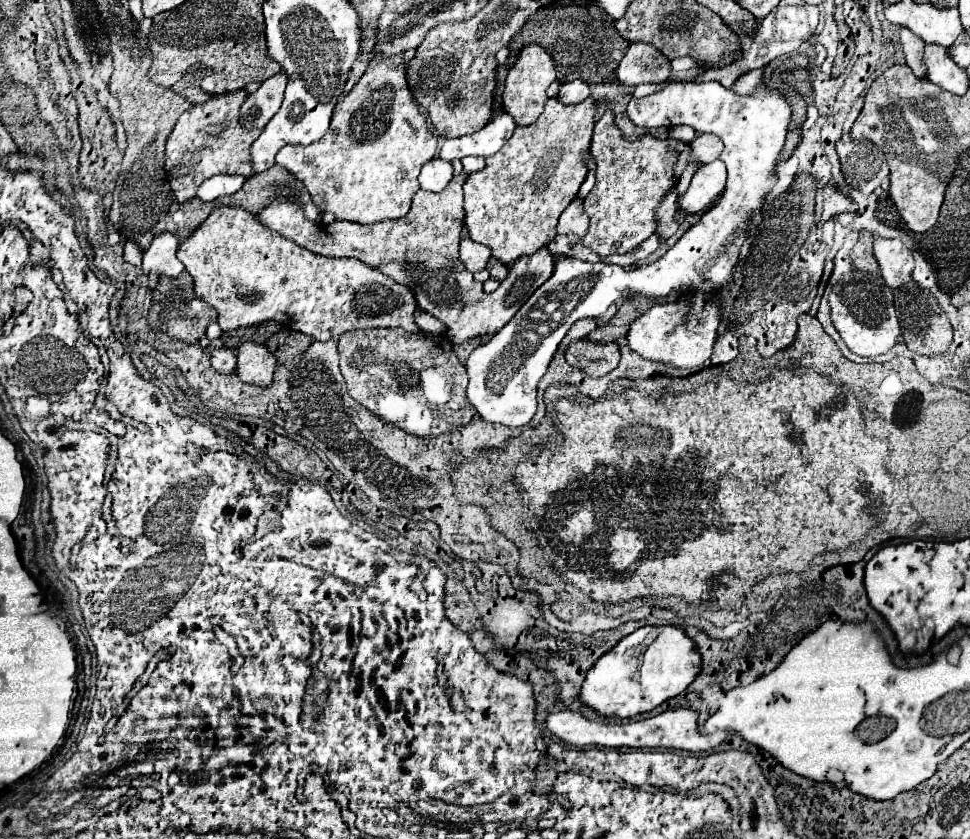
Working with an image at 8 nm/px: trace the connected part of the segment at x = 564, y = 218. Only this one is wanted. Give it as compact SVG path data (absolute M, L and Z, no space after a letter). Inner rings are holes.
M576 197L576 199L566 207L566 211L560 215L558 233L560 233L560 235L564 235L564 233L574 233L574 235L578 235L578 237L584 237L584 235L586 235L586 229L588 229L588 215L584 213L582 199Z

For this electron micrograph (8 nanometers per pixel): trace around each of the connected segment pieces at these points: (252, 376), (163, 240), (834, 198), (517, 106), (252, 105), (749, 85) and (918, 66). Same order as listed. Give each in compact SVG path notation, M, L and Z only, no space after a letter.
M246 341L238 347L238 361L236 361L236 375L252 385L270 385L274 375L276 357L268 351L266 343Z
M158 233L158 237L150 243L150 247L144 251L144 273L160 273L168 277L178 277L178 273L184 271L184 265L176 257L180 249L178 235L174 233Z
M834 185L824 187L824 211L822 211L822 221L828 221L830 217L844 213L850 209L852 199L848 195L842 195Z
M526 45L520 53L516 63L510 67L506 77L506 89L504 89L504 111L514 117L518 125L530 125L542 115L544 103L546 103L546 89L550 83L556 81L556 67L552 57L540 47L540 45Z
M278 71L276 75L266 79L258 91L248 95L240 115L240 121L242 125L246 125L246 129L264 129L268 125L268 121L280 109L286 83L288 75L284 71Z
M764 67L740 75L740 77L736 79L736 83L732 85L732 89L738 91L740 95L746 95L746 91L754 91L760 83L764 83Z
M904 27L900 29L900 40L903 46L906 64L912 69L915 76L924 77L927 72L926 65L923 62L924 41Z

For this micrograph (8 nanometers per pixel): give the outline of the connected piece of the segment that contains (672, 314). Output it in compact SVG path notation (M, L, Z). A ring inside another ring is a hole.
M686 293L674 303L654 305L644 315L632 321L630 331L626 335L630 349L634 349L644 359L670 363L674 367L694 369L700 367L710 355L718 335L722 309L714 301L714 293Z

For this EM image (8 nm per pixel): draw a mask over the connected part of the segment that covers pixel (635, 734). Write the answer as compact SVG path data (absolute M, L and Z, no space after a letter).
M668 709L656 717L642 719L642 721L626 721L626 723L598 723L592 719L586 719L582 713L576 711L558 711L548 715L548 729L560 737L562 741L574 745L574 747L584 747L584 745L600 745L600 747L632 747L632 749L642 749L642 747L670 747L670 749L684 749L690 753L700 753L700 751L710 751L716 745L724 743L728 733L726 731L716 731L716 733L700 733L698 731L698 715L692 709Z

